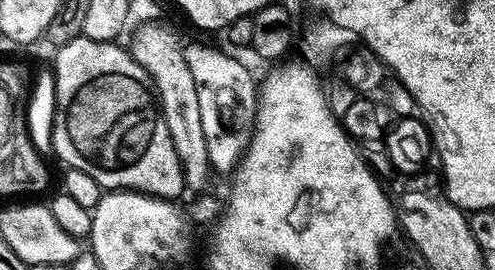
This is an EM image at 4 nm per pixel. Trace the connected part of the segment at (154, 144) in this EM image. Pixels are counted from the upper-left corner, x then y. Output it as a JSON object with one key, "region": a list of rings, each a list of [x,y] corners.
{"region":[[[80,36],[74,38],[69,44],[58,47],[54,54],[55,64],[53,64],[53,71],[56,80],[56,112],[52,124],[54,157],[59,157],[64,162],[62,164],[64,167],[80,170],[81,172],[86,172],[89,176],[93,176],[93,180],[97,180],[97,184],[102,186],[104,191],[133,190],[141,194],[151,194],[154,198],[178,199],[178,194],[185,190],[183,165],[177,156],[177,148],[173,148],[173,140],[169,140],[169,128],[165,128],[165,120],[163,119],[163,113],[159,111],[156,95],[149,89],[147,73],[134,62],[130,53],[124,47],[122,50],[119,44],[115,42],[98,42],[97,40],[89,40]]]}

